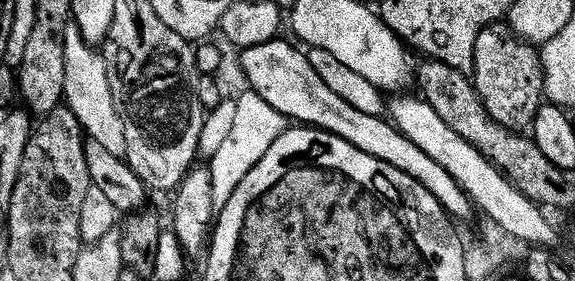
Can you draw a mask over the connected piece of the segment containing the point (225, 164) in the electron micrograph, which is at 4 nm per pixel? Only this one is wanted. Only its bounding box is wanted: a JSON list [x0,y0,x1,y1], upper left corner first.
[207,89,287,209]

